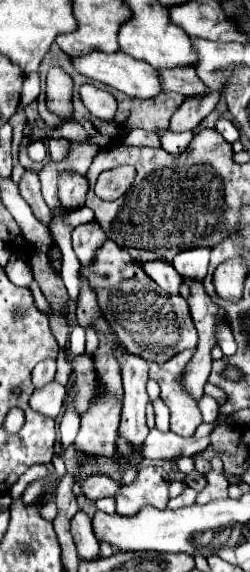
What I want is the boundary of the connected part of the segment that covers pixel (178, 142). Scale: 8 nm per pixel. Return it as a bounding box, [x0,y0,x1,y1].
[159,131,193,155]

